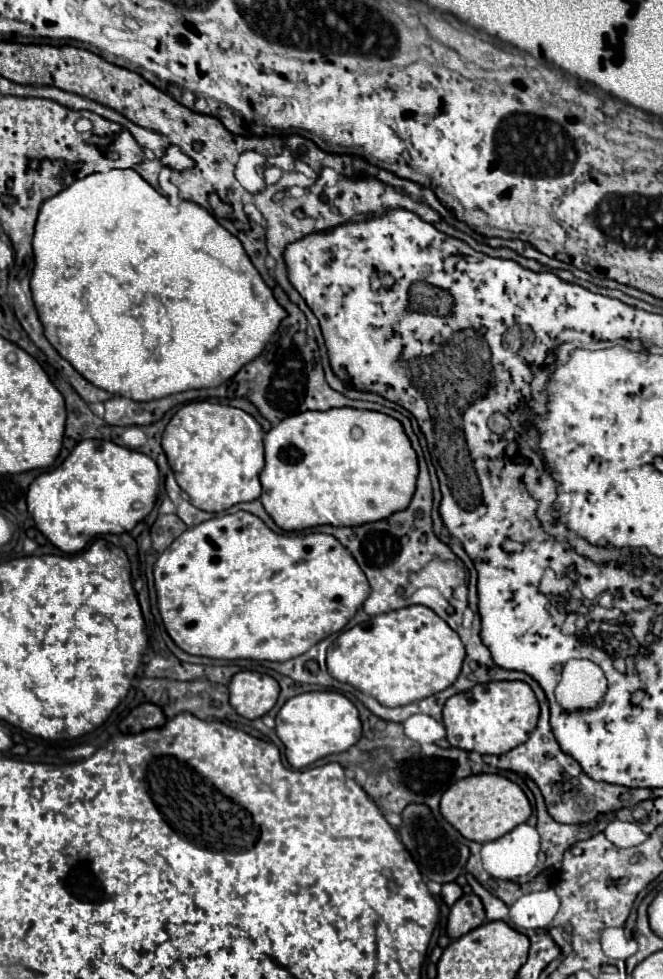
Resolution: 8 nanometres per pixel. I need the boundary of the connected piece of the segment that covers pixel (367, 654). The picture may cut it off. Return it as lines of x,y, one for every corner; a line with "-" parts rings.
406,606
372,616
368,622
362,622
346,632
342,632
327,651
327,669
338,682
346,682
356,690
374,696
382,706
396,708
410,702
424,700
432,694
442,692
452,686
460,674
464,660
464,644
460,636
430,608
426,606

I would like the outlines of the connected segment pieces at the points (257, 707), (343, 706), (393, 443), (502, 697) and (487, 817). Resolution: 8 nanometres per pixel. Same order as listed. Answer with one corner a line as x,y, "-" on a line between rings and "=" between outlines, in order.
246,670
238,672
232,678
232,682
228,684
228,692
234,710
244,718
254,720
262,718
274,708
280,694
280,686
268,674
=
306,692
290,698
276,716
276,732
286,746
286,758
294,768
306,768
326,754
340,754
362,736
356,706
338,692
=
332,408
326,412
302,412
284,418
264,436
266,464
260,472
262,496
270,518
282,530
304,530
312,526
360,526
374,520
384,520
410,504
418,462
402,424
380,412
366,412
356,408
=
488,682
448,698
442,722
450,746
478,754
504,754
528,740
538,724
538,714
538,700
526,682
=
478,774
452,784
442,796
440,812
464,838
482,844
496,840
508,834
518,824
526,822
532,814
532,808
522,788
512,780
500,774

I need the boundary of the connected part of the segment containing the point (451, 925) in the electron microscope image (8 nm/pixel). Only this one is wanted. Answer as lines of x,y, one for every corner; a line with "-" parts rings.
464,894
456,904
450,908
448,916
448,936
458,938
466,932
482,926
486,922
482,900
476,894

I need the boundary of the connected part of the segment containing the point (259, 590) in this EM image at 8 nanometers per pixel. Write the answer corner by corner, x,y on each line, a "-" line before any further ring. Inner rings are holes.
238,510
234,514
224,514
224,516
214,516
198,526
188,528
182,536
178,536
158,558
154,564
154,580
156,580
156,594
158,594
158,610
162,614
164,626
170,634
170,638
188,654
196,656
208,656
208,658
244,658
244,660
290,660
294,656
300,656
302,652
310,650
314,644
324,640
326,636
342,630
348,620
358,612
358,608
364,604
366,596
370,594
370,584
358,568
356,560
350,556
350,552
330,534
276,534
272,532
258,516

